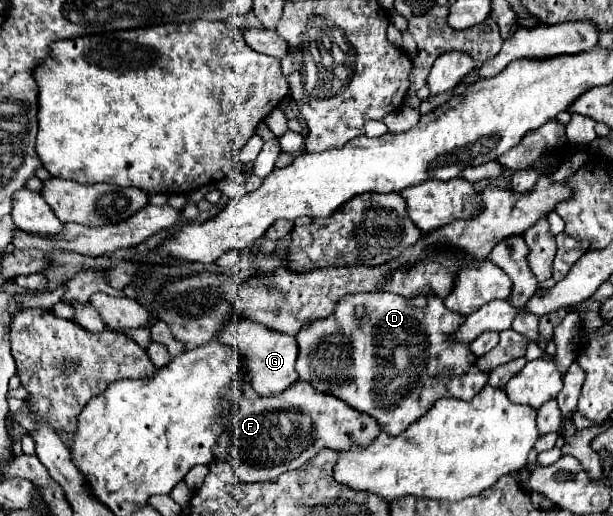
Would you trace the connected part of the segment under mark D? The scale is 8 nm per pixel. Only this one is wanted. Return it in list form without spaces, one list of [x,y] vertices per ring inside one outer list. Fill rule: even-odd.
[[[389,292],[349,294],[341,298],[341,302],[337,302],[329,318],[321,318],[321,322],[313,322],[313,326],[305,326],[305,330],[297,334],[297,374],[299,380],[313,384],[315,390],[333,394],[349,406],[355,406],[357,410],[373,416],[383,432],[387,432],[389,436],[397,436],[401,434],[401,430],[405,430],[405,426],[421,418],[435,400],[445,396],[471,400],[487,384],[491,370],[477,368],[477,356],[469,350],[469,344],[453,340],[455,330],[459,330],[459,326],[463,324],[465,316],[447,310],[441,298],[407,300]],[[357,306],[363,306],[363,316],[357,316]],[[401,352],[405,352],[407,356],[399,356]]]

